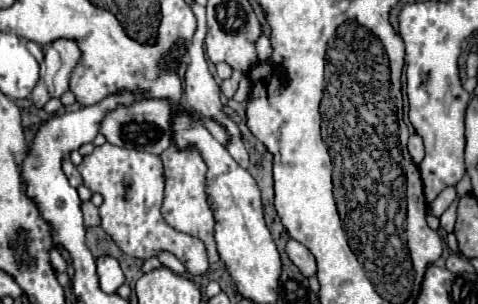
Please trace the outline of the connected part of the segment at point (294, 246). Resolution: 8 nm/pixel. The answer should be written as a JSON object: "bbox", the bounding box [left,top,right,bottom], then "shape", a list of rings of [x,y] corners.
{"bbox":[285,240,315,276],"shape":[[[289,240],[287,246],[285,246],[285,252],[287,252],[289,260],[301,270],[303,276],[313,276],[315,274],[315,258],[301,242]]]}

